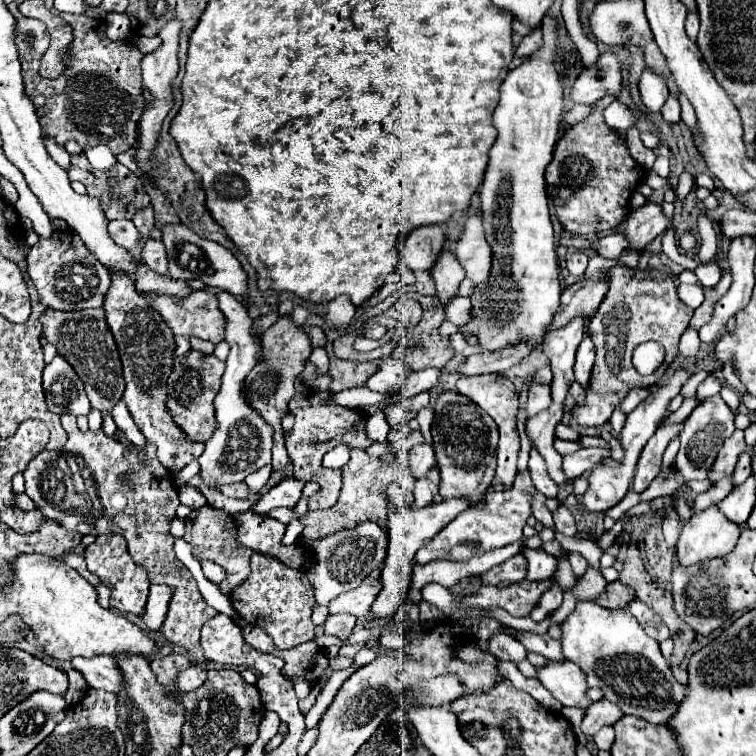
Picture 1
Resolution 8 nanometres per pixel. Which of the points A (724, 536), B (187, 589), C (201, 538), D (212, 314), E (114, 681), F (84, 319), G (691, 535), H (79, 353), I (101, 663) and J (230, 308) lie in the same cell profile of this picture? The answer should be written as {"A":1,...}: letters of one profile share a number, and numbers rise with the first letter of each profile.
{"A":1,"B":2,"C":3,"D":4,"E":5,"F":6,"G":1,"H":6,"I":5,"J":7}

